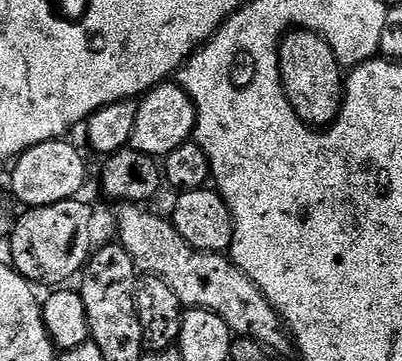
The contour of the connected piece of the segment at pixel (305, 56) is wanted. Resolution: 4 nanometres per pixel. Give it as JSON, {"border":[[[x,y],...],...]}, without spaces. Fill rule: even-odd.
{"border":[[[292,29],[279,45],[279,76],[289,97],[289,105],[311,127],[322,129],[331,126],[343,108],[345,71],[335,60],[333,49],[315,31]]]}

